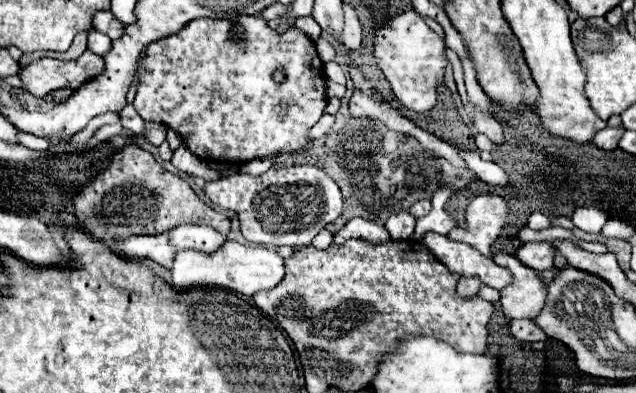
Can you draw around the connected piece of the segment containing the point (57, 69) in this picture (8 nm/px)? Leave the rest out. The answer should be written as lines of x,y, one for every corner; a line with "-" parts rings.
84,51
74,61
60,59
38,59
26,67
20,67
18,77
22,81
22,89
26,89
34,97
46,97
50,91
60,87
78,89
88,79
98,75
104,69
104,61
100,55
92,51

